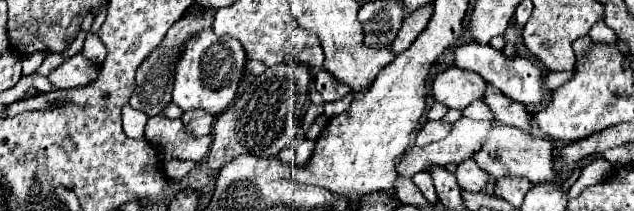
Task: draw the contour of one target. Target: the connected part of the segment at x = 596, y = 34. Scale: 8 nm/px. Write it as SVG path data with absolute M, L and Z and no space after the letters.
M597 22L589 32L593 44L617 44L617 34L613 34L611 28L607 28L605 22Z

